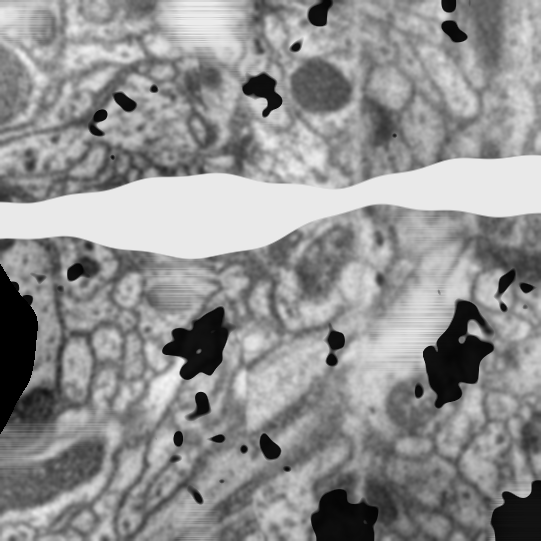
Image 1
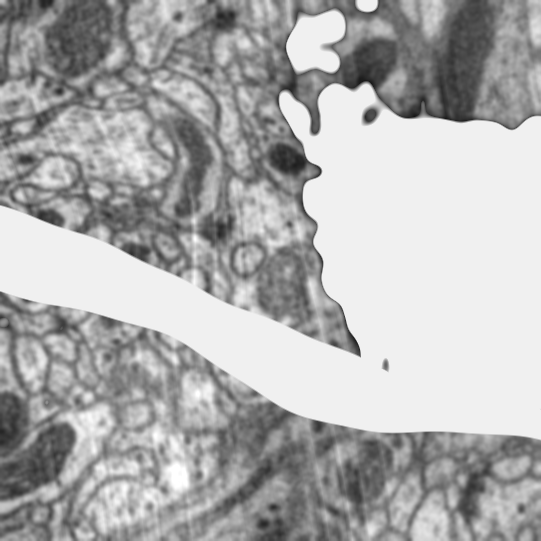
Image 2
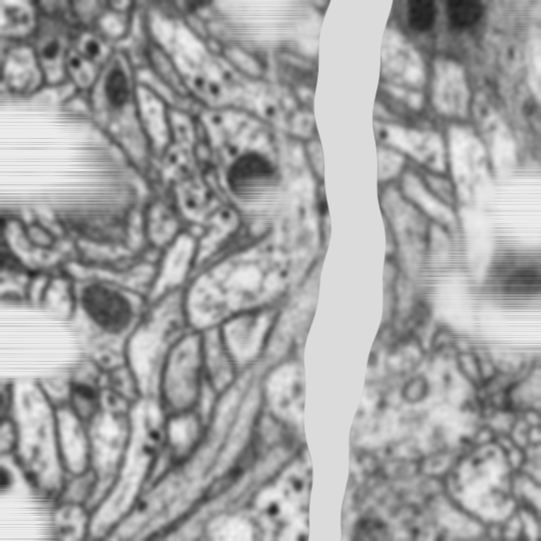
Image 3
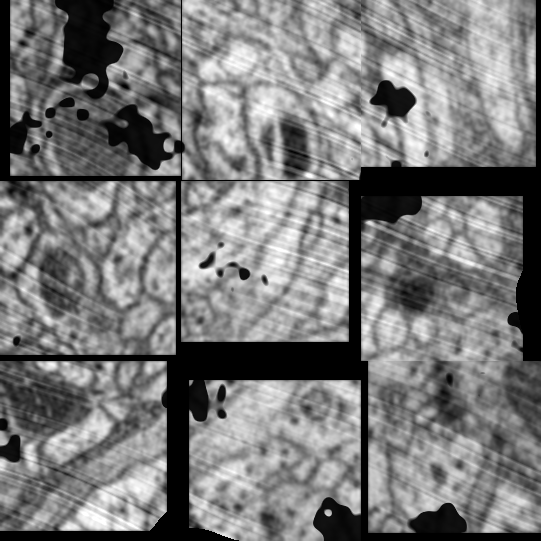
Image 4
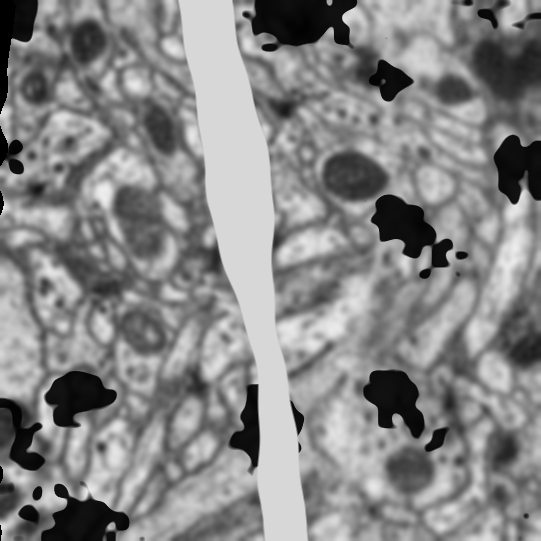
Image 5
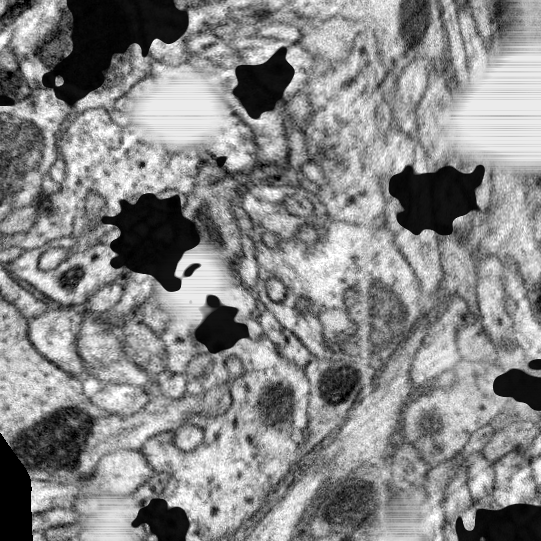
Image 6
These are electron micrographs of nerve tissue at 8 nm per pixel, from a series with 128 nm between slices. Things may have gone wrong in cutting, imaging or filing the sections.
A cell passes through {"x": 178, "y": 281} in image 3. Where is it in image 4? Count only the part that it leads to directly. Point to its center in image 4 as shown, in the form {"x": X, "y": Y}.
{"x": 166, "y": 167}

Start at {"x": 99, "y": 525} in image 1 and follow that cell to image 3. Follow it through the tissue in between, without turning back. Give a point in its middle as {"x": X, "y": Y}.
{"x": 107, "y": 433}

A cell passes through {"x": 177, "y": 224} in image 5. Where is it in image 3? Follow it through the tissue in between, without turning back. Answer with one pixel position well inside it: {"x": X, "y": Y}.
{"x": 163, "y": 223}

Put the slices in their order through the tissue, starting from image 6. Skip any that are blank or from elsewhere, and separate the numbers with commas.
6, 2, 1, 5, 3, 4

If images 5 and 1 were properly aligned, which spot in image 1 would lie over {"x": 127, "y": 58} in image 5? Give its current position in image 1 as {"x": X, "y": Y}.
{"x": 147, "y": 17}

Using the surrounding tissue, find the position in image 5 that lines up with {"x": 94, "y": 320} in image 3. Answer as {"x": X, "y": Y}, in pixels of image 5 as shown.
{"x": 132, "y": 352}

